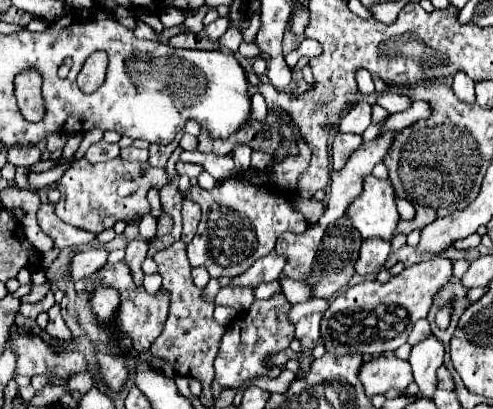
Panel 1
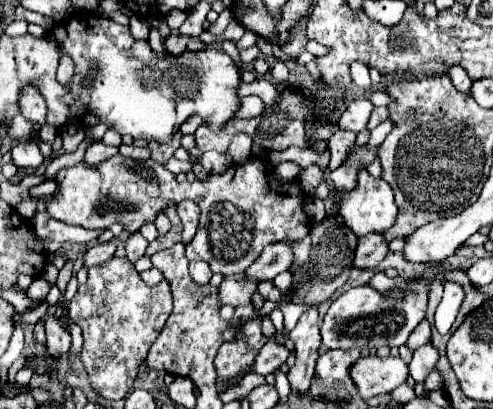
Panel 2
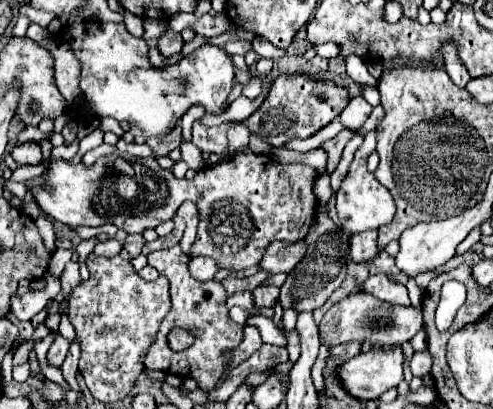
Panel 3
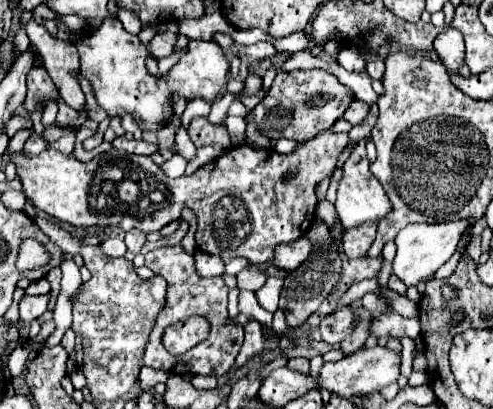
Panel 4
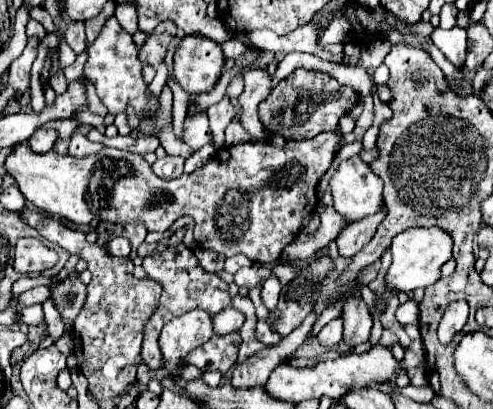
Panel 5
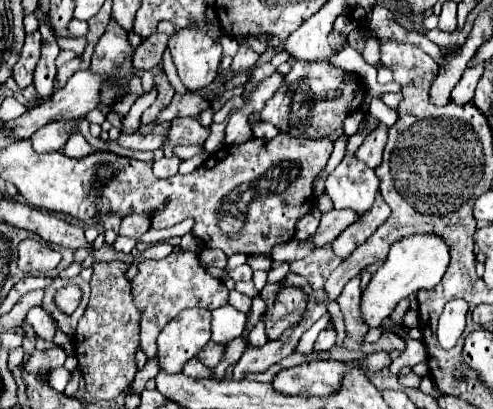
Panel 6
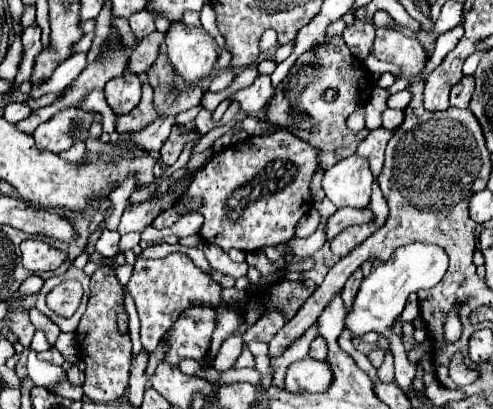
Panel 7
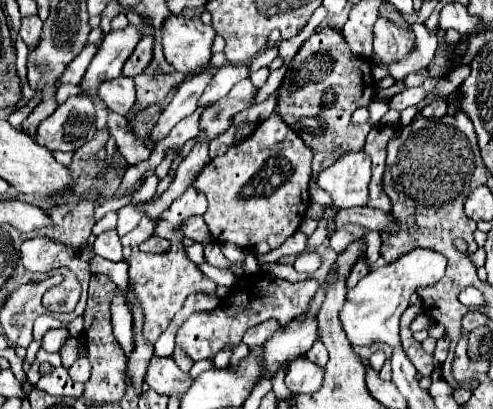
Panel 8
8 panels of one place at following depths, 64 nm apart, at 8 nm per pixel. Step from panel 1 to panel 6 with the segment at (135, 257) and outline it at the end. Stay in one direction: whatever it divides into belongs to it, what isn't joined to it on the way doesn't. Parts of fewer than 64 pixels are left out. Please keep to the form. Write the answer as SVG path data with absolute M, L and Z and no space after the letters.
M142 212L142 214L132 214L132 216L122 216L122 224L120 224L118 234L140 238L148 228L150 228L150 214Z

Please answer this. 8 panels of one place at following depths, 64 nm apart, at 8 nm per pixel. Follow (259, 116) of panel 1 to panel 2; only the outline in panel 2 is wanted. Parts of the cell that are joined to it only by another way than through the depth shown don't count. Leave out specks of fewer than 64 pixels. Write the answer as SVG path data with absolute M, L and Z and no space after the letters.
M244 96L240 98L238 118L256 118L264 112L264 102L260 96Z

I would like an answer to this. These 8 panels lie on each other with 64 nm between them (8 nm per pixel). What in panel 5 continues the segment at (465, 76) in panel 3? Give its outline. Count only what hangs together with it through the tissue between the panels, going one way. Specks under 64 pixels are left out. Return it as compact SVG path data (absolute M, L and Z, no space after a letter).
M458 26L450 30L436 28L430 40L444 52L444 56L456 68L464 68L464 56L466 56L466 44L468 44L468 34L464 32L464 28L458 28Z

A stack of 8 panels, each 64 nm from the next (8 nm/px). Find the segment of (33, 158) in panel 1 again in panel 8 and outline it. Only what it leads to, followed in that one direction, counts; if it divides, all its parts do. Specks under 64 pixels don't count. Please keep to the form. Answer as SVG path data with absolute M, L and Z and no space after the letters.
M70 96L52 116L40 122L36 142L48 150L74 152L96 132L94 104L88 96Z

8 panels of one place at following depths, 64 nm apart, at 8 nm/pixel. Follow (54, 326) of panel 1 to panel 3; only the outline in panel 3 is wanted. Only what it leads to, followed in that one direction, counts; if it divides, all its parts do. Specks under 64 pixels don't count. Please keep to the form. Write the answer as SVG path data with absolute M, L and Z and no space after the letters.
M52 332L52 334L56 336L56 340L54 340L54 344L50 346L50 350L48 350L48 354L46 354L46 360L48 360L48 364L52 364L52 366L56 366L56 368L62 368L62 362L64 362L64 358L66 358L66 354L68 354L70 344L68 344L68 340L66 340L60 332Z

